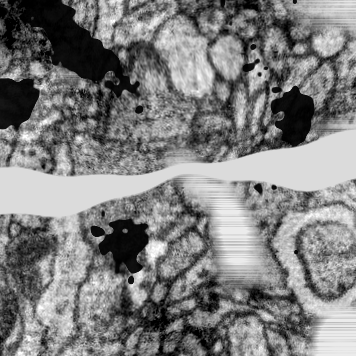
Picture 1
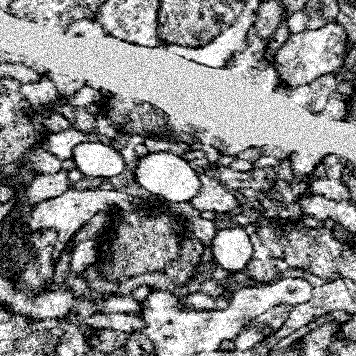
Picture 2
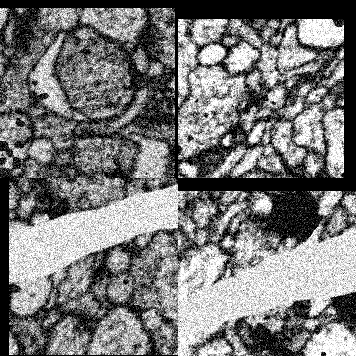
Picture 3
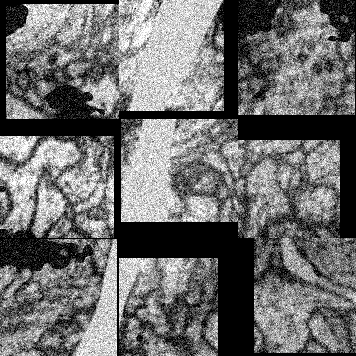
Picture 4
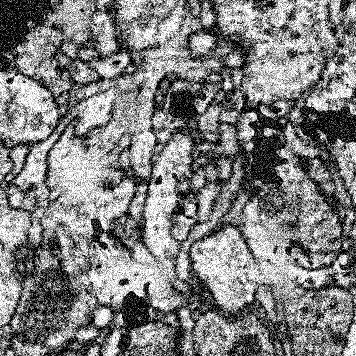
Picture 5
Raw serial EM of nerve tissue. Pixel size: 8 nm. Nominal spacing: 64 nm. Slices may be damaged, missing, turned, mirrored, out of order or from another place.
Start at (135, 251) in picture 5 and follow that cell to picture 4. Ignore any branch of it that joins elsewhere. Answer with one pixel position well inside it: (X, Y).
(153, 313)

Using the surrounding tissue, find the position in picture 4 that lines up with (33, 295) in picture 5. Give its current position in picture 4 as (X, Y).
(0, 310)

